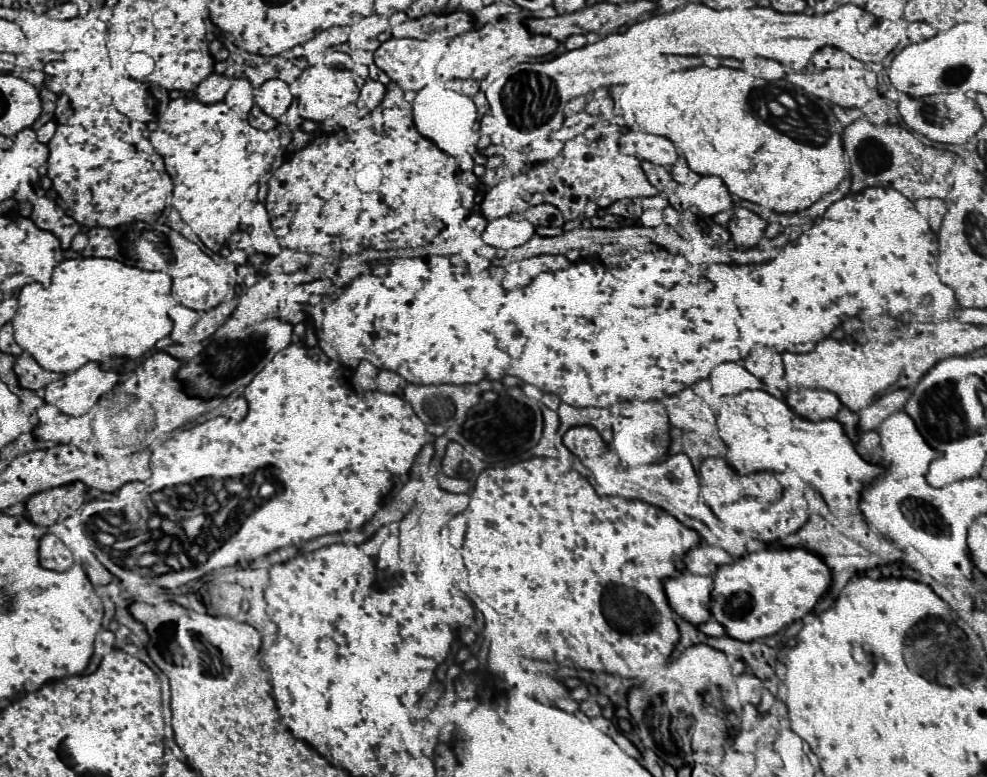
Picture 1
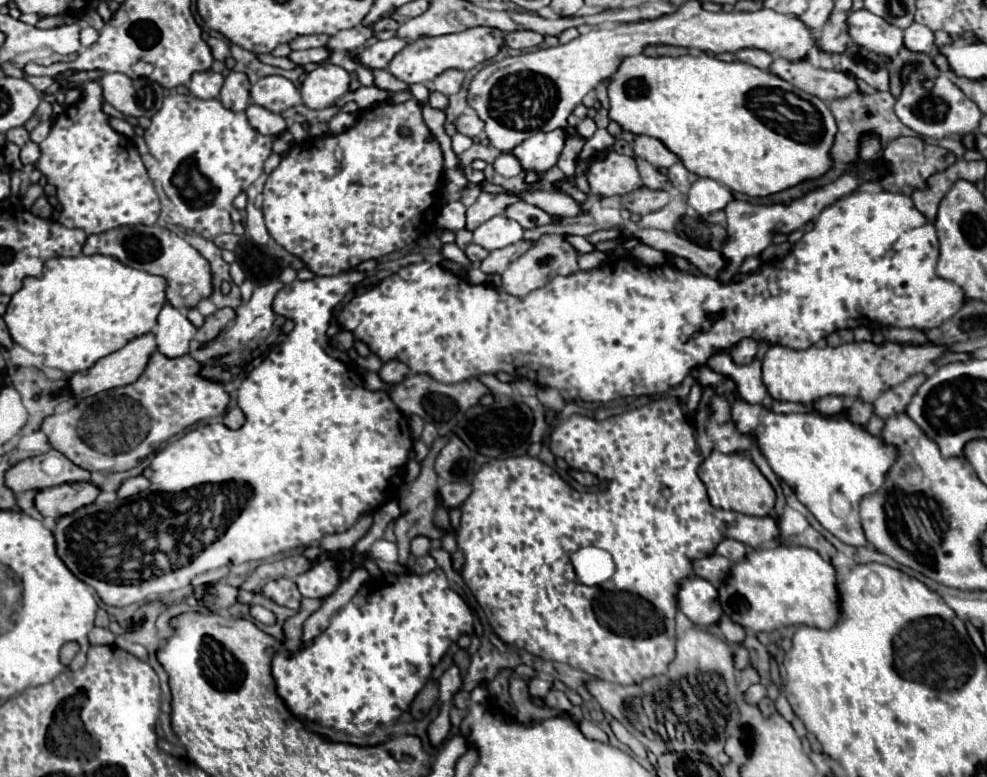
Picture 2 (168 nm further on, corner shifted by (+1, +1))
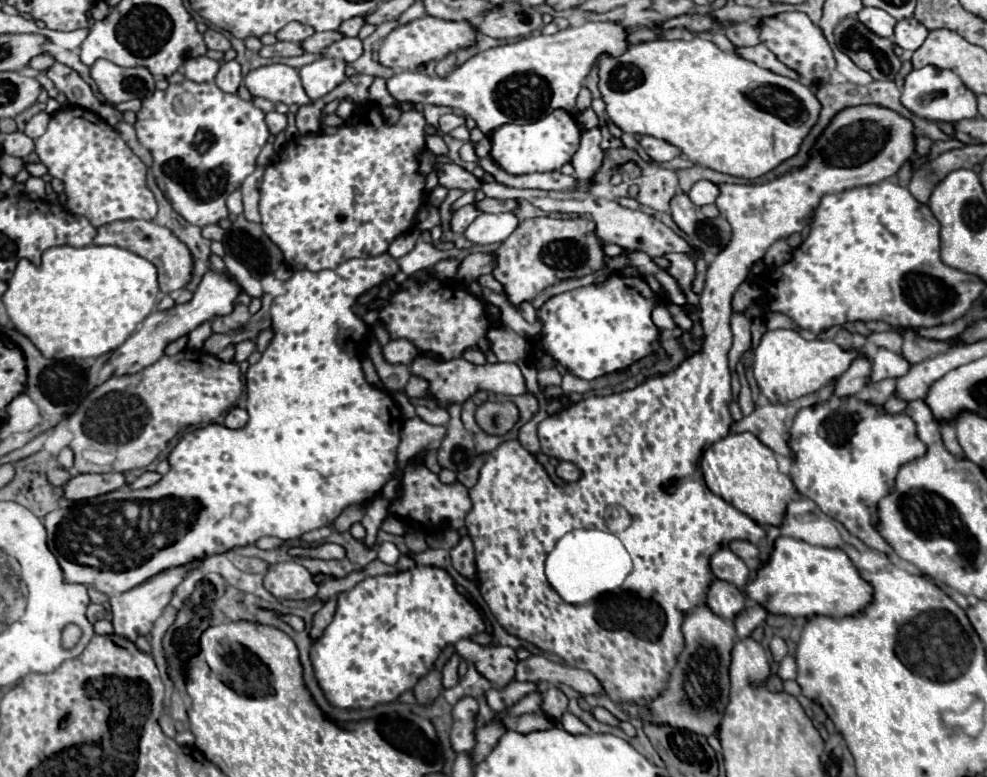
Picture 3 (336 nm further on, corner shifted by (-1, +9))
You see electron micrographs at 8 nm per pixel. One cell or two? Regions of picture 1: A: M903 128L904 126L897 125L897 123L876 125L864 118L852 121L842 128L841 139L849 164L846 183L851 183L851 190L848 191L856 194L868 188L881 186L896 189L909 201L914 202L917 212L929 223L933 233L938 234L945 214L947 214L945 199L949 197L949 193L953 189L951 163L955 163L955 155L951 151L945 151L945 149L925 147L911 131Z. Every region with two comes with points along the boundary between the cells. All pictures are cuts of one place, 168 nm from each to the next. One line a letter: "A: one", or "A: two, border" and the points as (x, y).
A: two, border (913, 201), (924, 197), (934, 197), (944, 201)

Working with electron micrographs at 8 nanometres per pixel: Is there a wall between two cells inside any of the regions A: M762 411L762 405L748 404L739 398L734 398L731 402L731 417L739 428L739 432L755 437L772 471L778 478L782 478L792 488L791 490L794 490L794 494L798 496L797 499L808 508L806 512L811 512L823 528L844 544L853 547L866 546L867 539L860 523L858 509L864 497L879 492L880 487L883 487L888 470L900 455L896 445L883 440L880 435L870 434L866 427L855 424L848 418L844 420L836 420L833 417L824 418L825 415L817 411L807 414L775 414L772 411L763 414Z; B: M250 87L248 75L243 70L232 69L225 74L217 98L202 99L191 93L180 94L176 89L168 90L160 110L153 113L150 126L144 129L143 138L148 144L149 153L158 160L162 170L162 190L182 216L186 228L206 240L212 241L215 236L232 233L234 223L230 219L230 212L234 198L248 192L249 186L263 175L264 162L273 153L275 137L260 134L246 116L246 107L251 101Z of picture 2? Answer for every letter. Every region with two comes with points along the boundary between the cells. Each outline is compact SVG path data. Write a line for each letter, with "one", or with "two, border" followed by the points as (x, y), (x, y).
A: one
B: two, border (217, 96), (225, 107), (244, 111)

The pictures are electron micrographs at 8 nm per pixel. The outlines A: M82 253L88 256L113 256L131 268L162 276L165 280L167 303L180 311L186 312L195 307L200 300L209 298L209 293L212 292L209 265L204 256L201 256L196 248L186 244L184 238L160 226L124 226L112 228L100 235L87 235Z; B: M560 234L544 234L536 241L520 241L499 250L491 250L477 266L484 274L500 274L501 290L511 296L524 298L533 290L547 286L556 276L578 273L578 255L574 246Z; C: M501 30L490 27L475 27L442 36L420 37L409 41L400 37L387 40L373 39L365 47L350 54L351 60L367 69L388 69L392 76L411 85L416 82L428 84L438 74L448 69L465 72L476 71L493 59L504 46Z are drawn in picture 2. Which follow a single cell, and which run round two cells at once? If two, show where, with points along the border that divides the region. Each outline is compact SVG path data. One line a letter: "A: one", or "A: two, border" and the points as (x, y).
A: one
B: two, border (534, 242), (528, 249), (516, 257), (503, 270), (501, 275)
C: two, border (408, 40), (388, 61), (387, 68)

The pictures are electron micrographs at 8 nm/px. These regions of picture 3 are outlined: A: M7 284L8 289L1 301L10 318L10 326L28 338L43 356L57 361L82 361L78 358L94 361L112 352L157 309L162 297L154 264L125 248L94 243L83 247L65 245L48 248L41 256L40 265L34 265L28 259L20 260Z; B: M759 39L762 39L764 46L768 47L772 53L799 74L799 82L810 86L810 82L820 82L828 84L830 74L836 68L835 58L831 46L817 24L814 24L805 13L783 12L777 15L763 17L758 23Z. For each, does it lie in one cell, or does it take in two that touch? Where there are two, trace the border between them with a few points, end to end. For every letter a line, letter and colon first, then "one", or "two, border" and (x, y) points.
A: one
B: one

